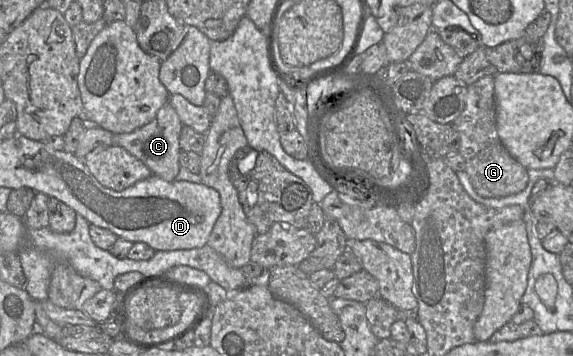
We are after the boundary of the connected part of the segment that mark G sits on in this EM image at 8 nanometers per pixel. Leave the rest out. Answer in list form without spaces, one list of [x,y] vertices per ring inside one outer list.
[[[494,76],[481,77],[467,86],[464,109],[452,126],[460,138],[458,152],[465,160],[465,172],[478,195],[506,197],[525,189],[529,179],[527,169],[509,154],[497,134]]]

